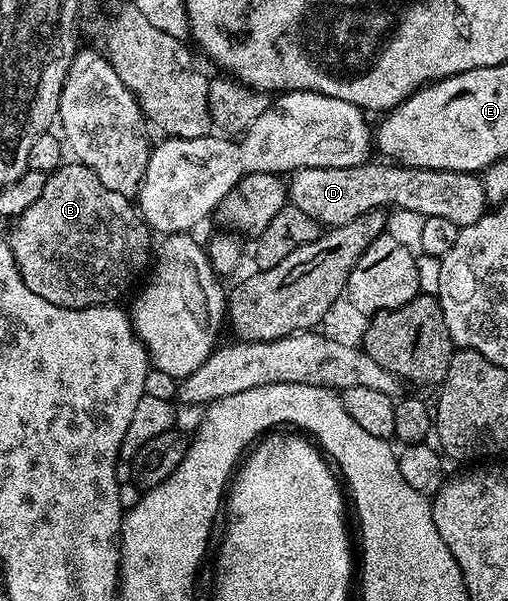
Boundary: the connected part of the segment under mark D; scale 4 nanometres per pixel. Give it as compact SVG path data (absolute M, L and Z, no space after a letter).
M368 161L360 167L333 169L332 167L303 167L290 176L287 186L287 197L290 206L301 209L324 228L330 229L349 225L357 217L367 211L376 209L398 209L419 213L425 219L442 217L443 220L453 221L455 226L468 227L473 225L488 210L482 178L470 171L442 171L441 169L417 169L416 167L401 167L391 161Z

